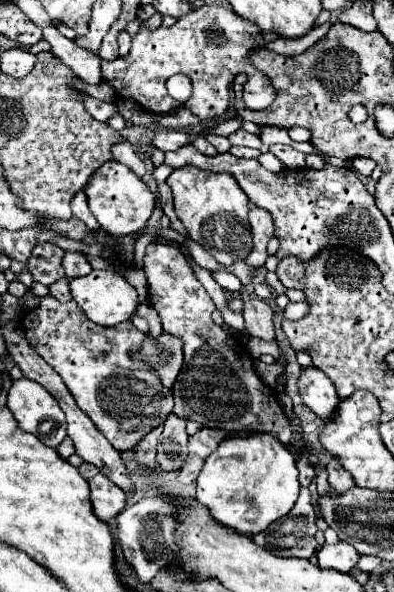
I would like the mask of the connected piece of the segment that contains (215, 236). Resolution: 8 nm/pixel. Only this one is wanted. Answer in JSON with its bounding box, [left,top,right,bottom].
[167,165,253,265]

